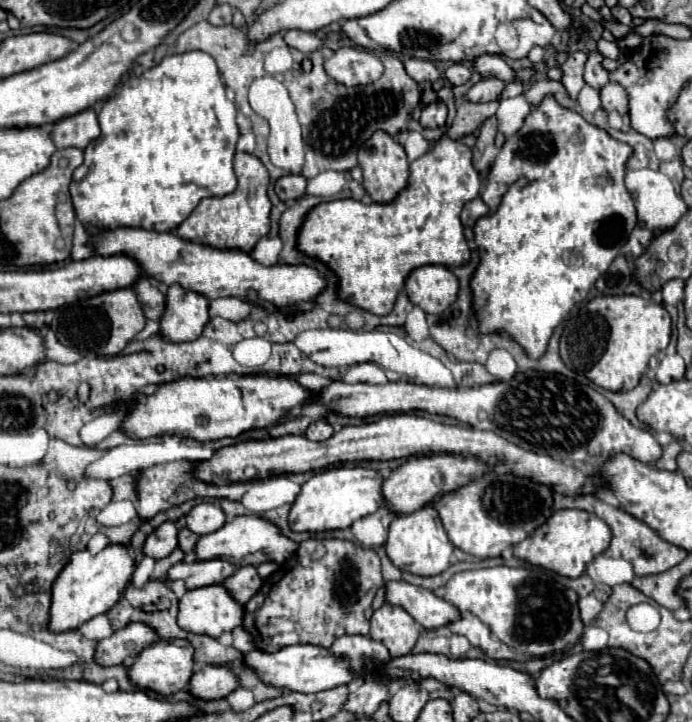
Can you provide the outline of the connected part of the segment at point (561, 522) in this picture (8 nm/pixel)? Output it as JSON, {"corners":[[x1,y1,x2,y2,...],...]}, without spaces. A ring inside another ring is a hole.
{"corners":[[557,510,535,536,529,536,523,540,523,544,517,544,513,548,515,556,547,570,553,570,567,578,577,578,585,574,585,568,589,562,595,560,595,556,603,554,611,544,611,530,605,520,597,518,591,512,585,510]]}

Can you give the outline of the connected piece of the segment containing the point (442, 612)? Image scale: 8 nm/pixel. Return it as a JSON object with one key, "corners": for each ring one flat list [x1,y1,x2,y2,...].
{"corners":[[387,582,387,602,403,606,421,626,441,628,461,618,461,612,451,602,435,596,431,590,399,582]]}

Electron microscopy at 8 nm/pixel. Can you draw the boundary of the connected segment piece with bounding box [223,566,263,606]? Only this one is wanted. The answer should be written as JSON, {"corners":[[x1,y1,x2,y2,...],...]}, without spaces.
{"corners":[[241,566,223,584,227,584,227,588,231,588,231,594,235,596,235,600,239,600,239,604,245,606,247,600,251,596,255,596,255,592,261,588,263,580,257,574,255,566]]}

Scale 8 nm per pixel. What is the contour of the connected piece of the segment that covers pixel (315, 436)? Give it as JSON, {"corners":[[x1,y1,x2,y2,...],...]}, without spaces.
{"corners":[[327,420,313,422,313,424,307,428,305,436,307,436,309,440,327,440,327,438,333,436,333,426,331,426]]}

